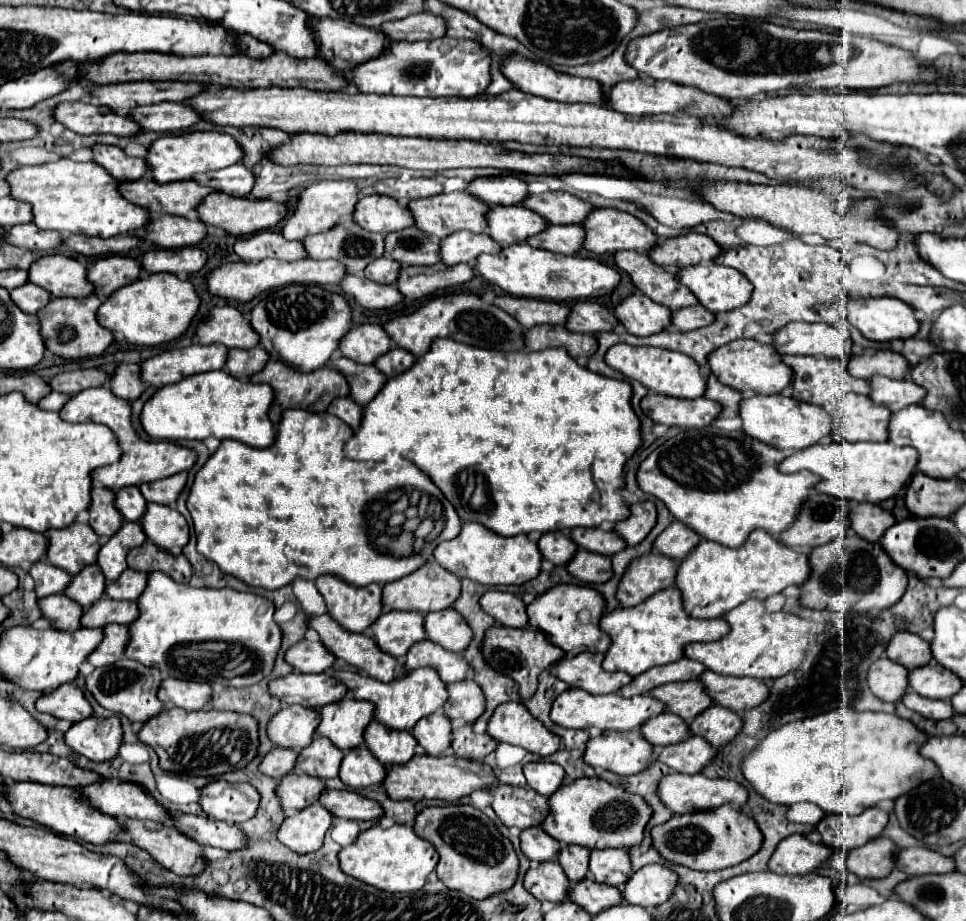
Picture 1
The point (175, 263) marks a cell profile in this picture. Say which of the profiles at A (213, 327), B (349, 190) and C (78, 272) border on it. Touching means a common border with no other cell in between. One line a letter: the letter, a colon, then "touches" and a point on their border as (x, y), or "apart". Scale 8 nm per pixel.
A: apart
B: apart
C: apart

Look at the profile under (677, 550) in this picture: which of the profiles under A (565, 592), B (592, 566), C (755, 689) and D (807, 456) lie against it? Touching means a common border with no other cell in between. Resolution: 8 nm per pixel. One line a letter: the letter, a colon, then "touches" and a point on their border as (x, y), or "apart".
A: apart
B: apart
C: apart
D: apart

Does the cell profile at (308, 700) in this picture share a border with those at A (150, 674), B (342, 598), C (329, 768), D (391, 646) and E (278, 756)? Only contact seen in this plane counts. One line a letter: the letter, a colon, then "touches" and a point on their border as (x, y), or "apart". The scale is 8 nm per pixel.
A: apart
B: apart
C: apart
D: apart
E: apart

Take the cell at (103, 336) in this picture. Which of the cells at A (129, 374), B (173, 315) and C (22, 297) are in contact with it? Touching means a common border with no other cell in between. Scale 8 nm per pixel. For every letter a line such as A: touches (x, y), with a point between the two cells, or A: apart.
A: apart
B: touches (99, 322)
C: touches (45, 305)

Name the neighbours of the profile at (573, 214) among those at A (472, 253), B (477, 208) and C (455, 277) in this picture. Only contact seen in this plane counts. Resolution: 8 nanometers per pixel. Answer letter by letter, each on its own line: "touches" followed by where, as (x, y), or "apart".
A: apart
B: apart
C: apart

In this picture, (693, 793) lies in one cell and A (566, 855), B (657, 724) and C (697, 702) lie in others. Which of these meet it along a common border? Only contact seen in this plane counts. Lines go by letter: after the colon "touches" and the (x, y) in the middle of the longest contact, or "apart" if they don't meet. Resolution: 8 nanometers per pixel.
A: apart
B: apart
C: apart

